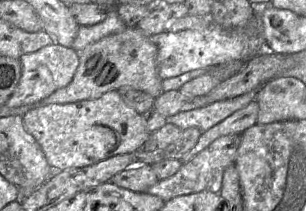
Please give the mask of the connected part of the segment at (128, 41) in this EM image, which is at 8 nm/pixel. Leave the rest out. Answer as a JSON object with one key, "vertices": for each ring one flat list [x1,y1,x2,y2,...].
{"vertices":[[136,26,126,27,123,31,106,36,79,52,79,65,72,81,58,89,36,105,66,104,95,99,104,93,131,87,157,98,162,92,162,79,157,71,158,48,150,36]]}

